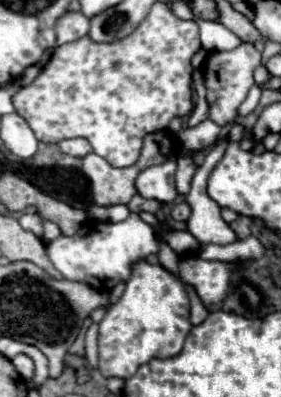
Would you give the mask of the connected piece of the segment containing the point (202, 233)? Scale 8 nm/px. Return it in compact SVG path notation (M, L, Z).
M226 137L218 139L216 145L208 151L204 163L198 167L194 179L192 179L192 189L186 197L188 205L192 207L192 215L186 221L186 229L198 239L200 245L228 245L234 243L238 239L238 235L234 233L234 229L222 219L220 215L220 207L208 197L204 183L208 181L210 171L214 169L214 165L222 159L224 151L226 151Z

